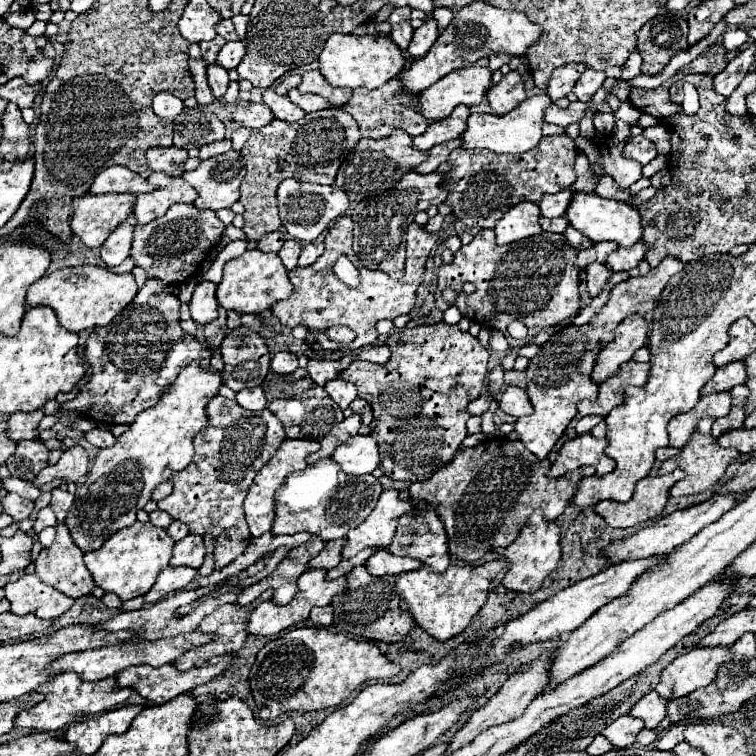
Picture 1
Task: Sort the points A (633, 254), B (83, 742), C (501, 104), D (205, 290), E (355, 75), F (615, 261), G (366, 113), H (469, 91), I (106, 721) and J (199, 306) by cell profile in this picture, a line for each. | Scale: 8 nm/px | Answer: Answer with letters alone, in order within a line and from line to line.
A F
B I
C
D J
E
G
H

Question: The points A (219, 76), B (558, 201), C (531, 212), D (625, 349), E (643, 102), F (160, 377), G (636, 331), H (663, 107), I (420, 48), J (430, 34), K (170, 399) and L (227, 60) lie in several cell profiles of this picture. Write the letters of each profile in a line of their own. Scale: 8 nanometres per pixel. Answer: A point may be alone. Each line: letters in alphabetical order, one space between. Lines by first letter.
A
B
C
D G
E H
F
I J
K
L

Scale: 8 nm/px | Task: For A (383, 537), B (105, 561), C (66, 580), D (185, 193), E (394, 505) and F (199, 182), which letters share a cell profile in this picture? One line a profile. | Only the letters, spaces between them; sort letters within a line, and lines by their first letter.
A E
B
C
D
F

